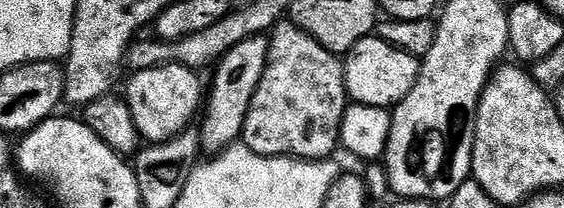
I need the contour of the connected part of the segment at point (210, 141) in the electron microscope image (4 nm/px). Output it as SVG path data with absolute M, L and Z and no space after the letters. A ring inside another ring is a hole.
M254 35L228 50L214 67L215 79L205 94L205 105L201 110L203 123L197 126L200 147L208 155L214 156L228 146L236 145L243 137L245 116L249 116L249 104L261 84L261 76L267 67L269 41L264 35Z

